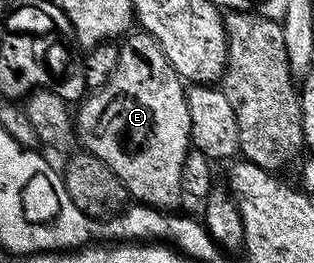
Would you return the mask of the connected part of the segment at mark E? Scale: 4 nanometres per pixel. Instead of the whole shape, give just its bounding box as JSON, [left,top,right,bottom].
[74,30,192,210]

